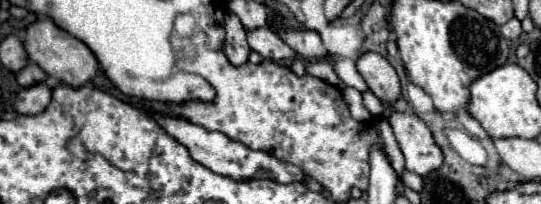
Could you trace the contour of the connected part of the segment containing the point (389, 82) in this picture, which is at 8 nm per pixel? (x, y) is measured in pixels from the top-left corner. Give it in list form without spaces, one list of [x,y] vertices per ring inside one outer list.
[[[367,51],[361,57],[357,57],[355,63],[357,63],[357,71],[361,73],[361,77],[365,79],[369,89],[379,99],[389,101],[389,103],[397,101],[397,97],[401,95],[399,77],[385,57],[381,57],[379,53]]]

